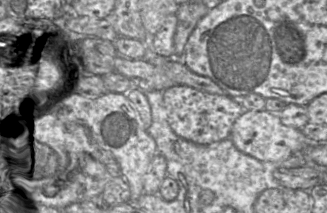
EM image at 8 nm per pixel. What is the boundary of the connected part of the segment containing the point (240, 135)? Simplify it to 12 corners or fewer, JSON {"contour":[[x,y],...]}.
{"contour":[[245,111],[230,140],[269,166],[309,147],[278,114]]}

